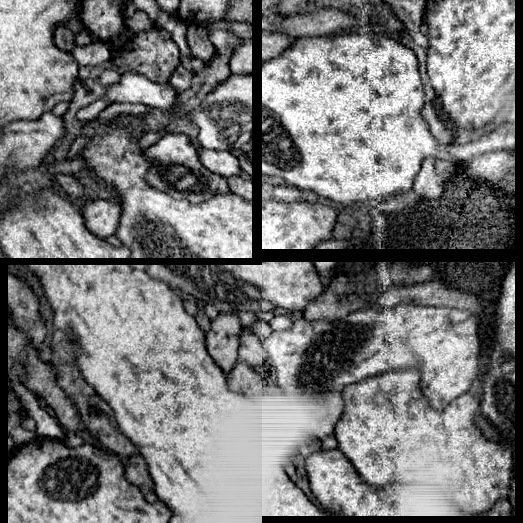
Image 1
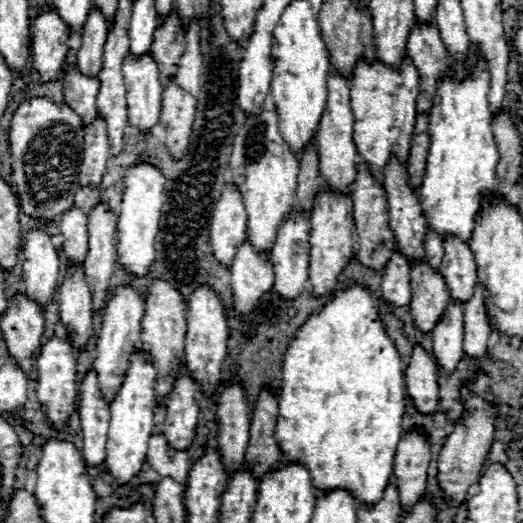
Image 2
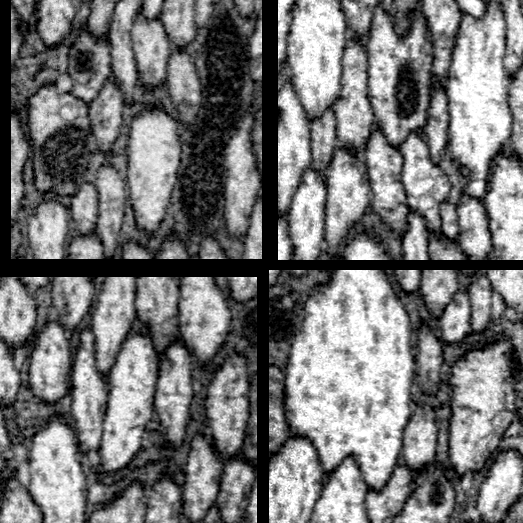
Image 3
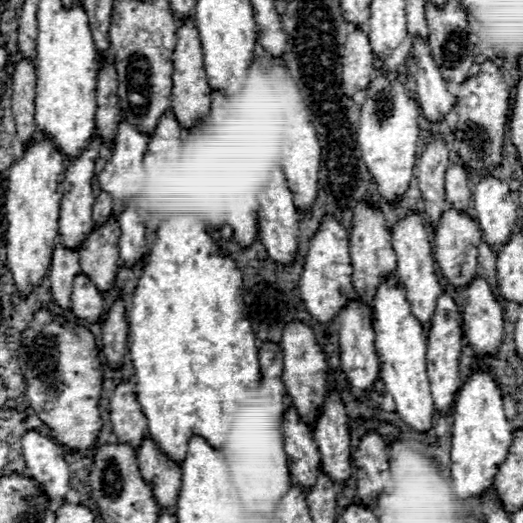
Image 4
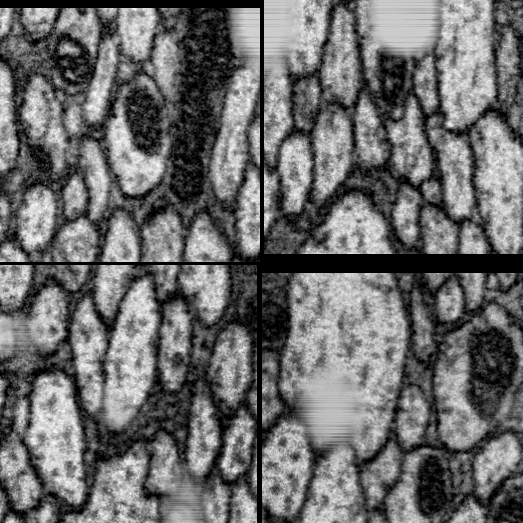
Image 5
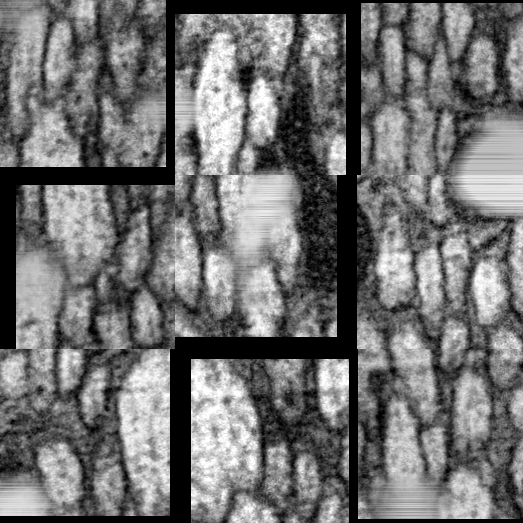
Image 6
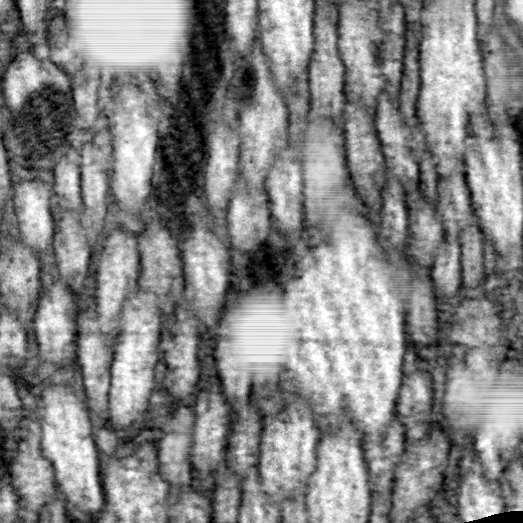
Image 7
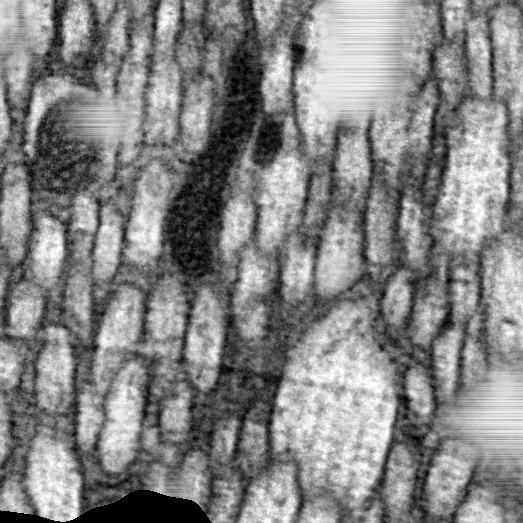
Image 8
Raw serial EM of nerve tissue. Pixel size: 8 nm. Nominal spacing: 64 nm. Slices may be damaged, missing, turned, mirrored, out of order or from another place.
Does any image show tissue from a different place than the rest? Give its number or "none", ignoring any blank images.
1

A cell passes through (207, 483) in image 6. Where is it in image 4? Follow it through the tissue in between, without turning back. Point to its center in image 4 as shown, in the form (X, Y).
(196, 362)

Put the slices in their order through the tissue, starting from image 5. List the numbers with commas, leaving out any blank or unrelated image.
5, 4, 3, 7, 2, 8, 6

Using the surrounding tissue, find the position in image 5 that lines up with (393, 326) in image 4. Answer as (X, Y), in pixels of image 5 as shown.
(139, 340)

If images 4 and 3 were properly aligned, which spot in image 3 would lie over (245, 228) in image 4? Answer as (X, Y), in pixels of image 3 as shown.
(304, 233)

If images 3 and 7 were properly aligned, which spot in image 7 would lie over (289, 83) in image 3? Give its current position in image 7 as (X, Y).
(261, 38)

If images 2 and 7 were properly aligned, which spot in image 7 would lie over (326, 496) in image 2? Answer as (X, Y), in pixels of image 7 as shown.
(331, 446)

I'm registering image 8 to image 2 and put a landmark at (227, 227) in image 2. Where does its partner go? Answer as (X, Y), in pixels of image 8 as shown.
(237, 214)

